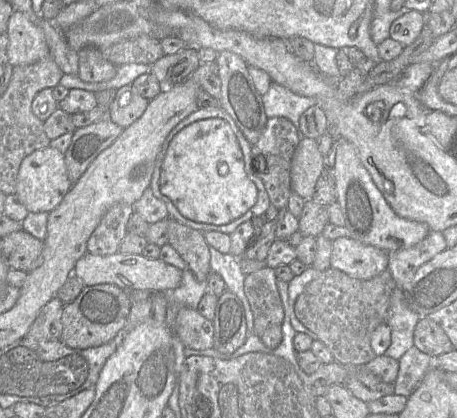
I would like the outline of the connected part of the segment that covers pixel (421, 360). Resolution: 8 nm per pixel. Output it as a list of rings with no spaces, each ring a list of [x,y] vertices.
[[[412,346],[398,360],[399,371],[394,382],[396,395],[409,397],[423,379],[426,372],[432,368],[433,357]]]

